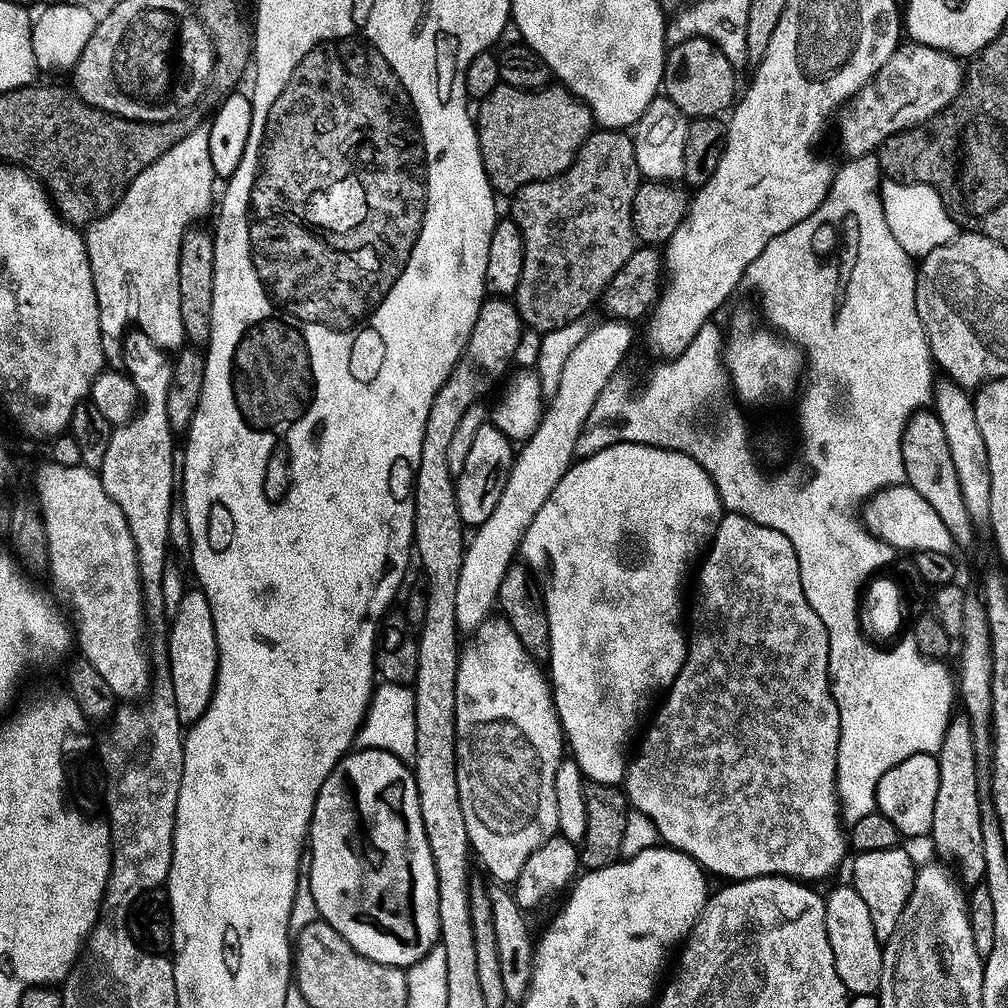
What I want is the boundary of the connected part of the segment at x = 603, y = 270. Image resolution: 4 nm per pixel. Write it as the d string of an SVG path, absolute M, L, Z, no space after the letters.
M596 130L586 138L566 171L549 180L530 182L511 197L510 219L518 226L524 243L522 278L514 293L514 303L525 329L533 328L536 334L558 330L581 319L584 311L603 297L610 278L626 266L638 247L632 225L632 207L640 183L642 177L632 136L624 130Z

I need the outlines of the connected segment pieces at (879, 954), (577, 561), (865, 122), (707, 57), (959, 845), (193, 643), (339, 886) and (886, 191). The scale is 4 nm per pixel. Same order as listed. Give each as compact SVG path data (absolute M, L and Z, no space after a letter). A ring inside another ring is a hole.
M844 882L838 885L832 893L827 893L824 913L826 914L826 932L830 938L830 950L834 954L834 966L838 970L838 978L842 978L849 993L857 996L879 993L882 962L884 961L882 941L874 934L874 922L870 922L870 909L866 906L866 902L862 902L862 894L858 894L858 890L853 888L851 883Z
M618 443L602 449L593 456L577 459L567 474L560 479L558 486L554 486L550 498L546 498L546 502L538 510L538 514L534 514L530 526L520 537L519 559L534 577L539 595L540 592L544 595L542 611L546 625L546 645L548 644L550 654L547 667L550 669L552 700L556 703L556 712L559 716L566 718L563 721L564 731L571 747L573 744L576 748L588 748L588 756L575 757L574 760L588 780L614 785L619 785L623 781L626 771L624 747L627 746L640 715L647 710L648 703L652 700L652 692L658 691L659 688L667 689L676 680L688 652L685 629L680 629L680 587L684 584L684 571L687 570L688 563L696 555L699 557L702 549L711 541L712 535L720 525L721 515L720 495L714 482L708 477L708 471L698 466L698 462L691 460L684 452L653 448L650 445Z
M915 42L901 43L894 54L886 58L876 77L839 113L843 155L851 158L875 153L887 136L913 128L938 114L959 94L965 71L965 65L951 52Z
M693 35L691 39L684 40L673 48L671 45L667 49L664 57L663 95L689 118L727 113L738 96L737 69L730 62L730 58L726 58L726 54L722 54L722 50L711 40L697 35Z
M964 714L953 715L946 726L944 740L936 756L938 762L938 798L934 798L934 822L930 833L930 841L936 847L936 852L944 860L953 860L960 867L958 876L965 885L976 886L985 879L986 861L982 848L982 818L980 817L980 772L976 769L978 757L975 750L975 740L972 737L971 722Z
M199 590L185 591L178 605L180 613L172 624L172 645L167 645L166 670L171 678L175 710L182 726L191 726L205 712L216 676L216 631L207 598Z
M369 748L367 750L349 751L334 766L334 770L322 782L318 798L314 802L312 823L308 826L307 847L312 853L307 857L310 862L310 891L314 893L314 902L319 919L326 921L358 954L368 960L389 964L395 968L407 969L418 963L423 956L437 943L440 935L440 918L438 916L438 878L434 868L434 858L430 852L430 842L426 836L426 826L422 824L422 810L416 789L416 778L413 769L405 761L390 752Z
M885 179L880 186L880 201L886 214L886 226L890 226L890 234L913 258L923 258L938 246L948 244L956 239L958 225L952 213L942 202L939 192L935 192L925 184L900 184L897 180Z

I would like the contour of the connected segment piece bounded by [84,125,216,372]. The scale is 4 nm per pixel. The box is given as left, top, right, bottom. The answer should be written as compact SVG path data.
M203 125L196 128L196 130L191 132L191 134L188 134L188 136L183 138L181 142L174 144L174 146L172 146L170 150L166 152L166 154L162 154L161 158L158 158L157 162L152 163L146 168L146 170L142 170L142 174L138 174L134 182L130 184L130 186L127 188L126 194L123 196L123 198L121 198L119 203L116 204L114 210L110 210L107 214L105 214L105 216L93 219L91 223L89 223L92 225L89 226L88 232L86 231L86 235L84 236L84 245L88 251L90 274L94 278L95 298L98 300L99 332L100 337L102 338L103 358L104 363L109 371L125 371L124 341L128 332L126 331L126 328L129 322L136 322L144 319L146 312L151 316L148 320L149 324L146 334L149 341L153 343L153 345L164 350L178 350L183 347L186 337L184 335L184 327L182 326L181 307L178 303L178 258L180 257L181 239L187 232L188 228L196 223L199 223L200 221L203 221L200 219L202 219L209 212L211 206L213 209L214 200L212 204L212 198L214 196L214 182L216 182L216 175L213 170L213 163L210 161L209 130L207 125Z

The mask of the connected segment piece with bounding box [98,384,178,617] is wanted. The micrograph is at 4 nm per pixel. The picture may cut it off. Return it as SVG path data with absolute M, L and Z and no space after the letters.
M152 384L148 388L148 412L137 411L127 424L117 427L110 438L110 450L106 450L106 458L102 458L102 466L98 475L106 494L118 502L126 522L130 526L130 534L136 543L136 564L140 568L142 599L147 615L160 616L166 611L164 603L164 566L166 557L164 551L168 548L168 519L172 516L172 491L178 488L178 464L172 461L172 439L174 433L166 418L166 396L160 384Z

